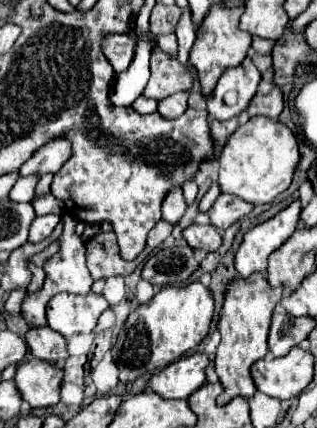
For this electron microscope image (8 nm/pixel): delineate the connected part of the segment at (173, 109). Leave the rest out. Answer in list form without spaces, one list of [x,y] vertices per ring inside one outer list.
[[[174,93],[162,101],[158,101],[158,113],[164,119],[180,117],[188,107],[188,93]]]

